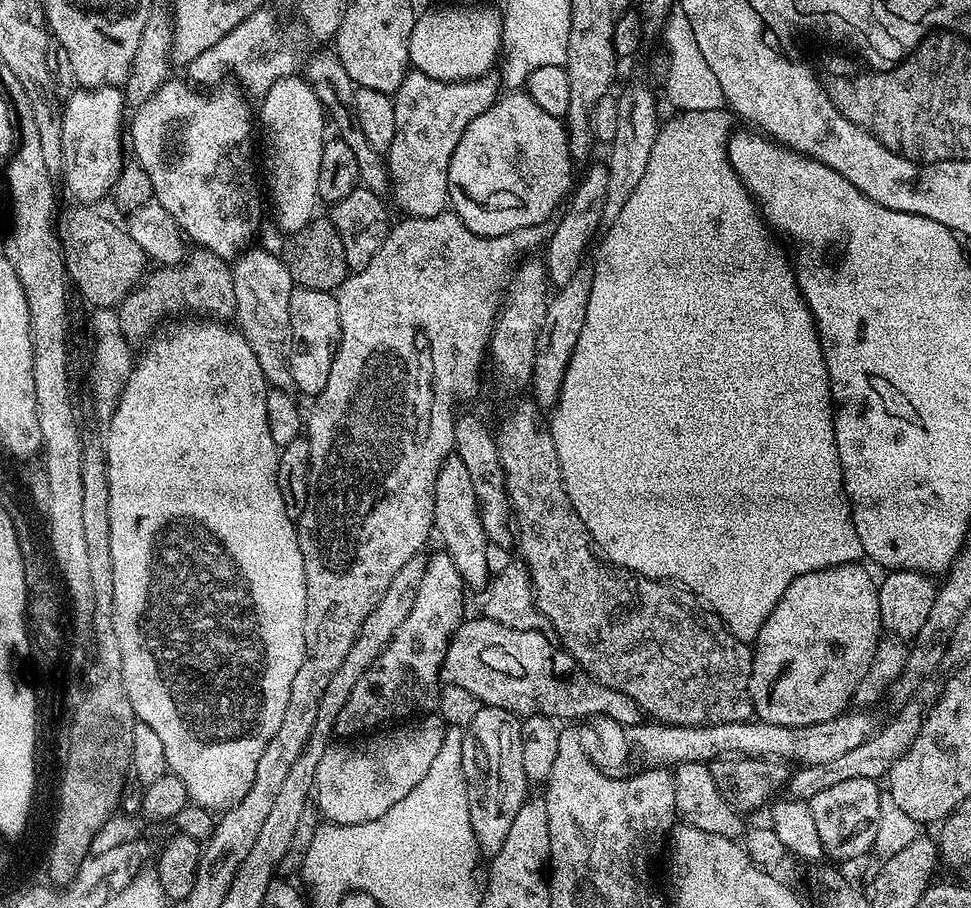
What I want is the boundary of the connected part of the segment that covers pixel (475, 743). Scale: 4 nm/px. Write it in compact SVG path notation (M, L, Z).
M482 706L468 727L462 742L462 770L468 785L468 813L479 855L491 858L502 850L514 814L529 795L529 780L522 770L522 738L517 713Z

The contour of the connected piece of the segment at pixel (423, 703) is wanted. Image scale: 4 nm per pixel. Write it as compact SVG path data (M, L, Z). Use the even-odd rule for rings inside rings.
M428 567L422 586L418 586L418 598L414 598L414 606L410 614L406 614L406 622L402 622L384 653L358 678L346 706L342 706L336 720L337 737L352 738L348 736L363 728L374 727L376 720L383 718L384 712L412 716L415 712L424 714L437 707L447 645L466 616L464 579L448 572L436 573L435 567ZM428 640L441 640L441 644L437 648L428 648Z

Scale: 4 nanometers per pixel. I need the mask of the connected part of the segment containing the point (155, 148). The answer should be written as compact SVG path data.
M169 79L161 86L157 92L150 97L146 103L139 105L135 109L136 117L131 117L130 128L132 124L132 148L136 151L134 156L135 163L142 165L146 174L150 174L150 182L154 186L155 203L161 204L176 219L177 226L183 235L193 245L199 246L206 251L212 251L221 259L232 262L235 261L242 252L253 243L252 235L260 228L260 223L264 220L264 208L266 212L266 200L260 197L260 188L262 192L262 180L256 177L256 156L252 153L252 124L254 128L254 112L248 109L249 101L243 95L235 96L232 92L220 92L217 96L199 96L192 88L187 88L180 80Z

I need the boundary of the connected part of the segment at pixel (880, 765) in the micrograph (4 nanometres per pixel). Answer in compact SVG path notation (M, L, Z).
M916 700L908 701L894 715L892 723L883 726L872 735L862 746L856 746L847 754L831 759L826 763L808 764L793 771L786 785L789 799L810 802L814 794L821 793L827 788L841 787L845 783L858 781L870 782L872 778L880 779L887 775L893 762L895 762L913 743L924 721L925 705Z

